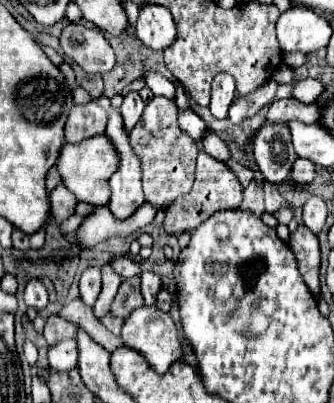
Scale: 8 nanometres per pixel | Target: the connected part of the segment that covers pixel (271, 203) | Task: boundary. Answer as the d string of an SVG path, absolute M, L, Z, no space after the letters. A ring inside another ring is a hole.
M264 180L263 188L265 194L265 210L268 213L275 214L282 207L294 208L288 199L277 194L275 186L269 181Z

